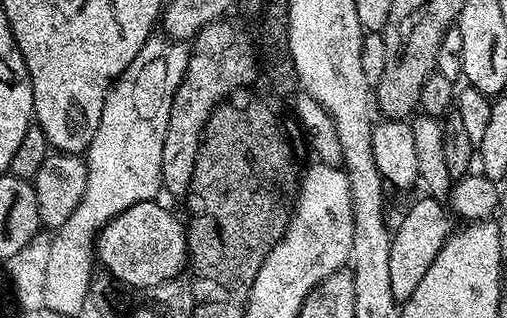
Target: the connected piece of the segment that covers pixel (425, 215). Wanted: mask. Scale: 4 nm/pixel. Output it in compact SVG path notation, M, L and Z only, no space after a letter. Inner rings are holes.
M430 197L417 199L409 207L409 212L401 219L397 231L392 232L389 244L391 245L391 257L387 261L391 265L391 293L398 299L404 301L415 293L419 281L423 281L427 269L431 269L431 261L439 257L443 245L449 240L451 226L446 208L439 202Z

